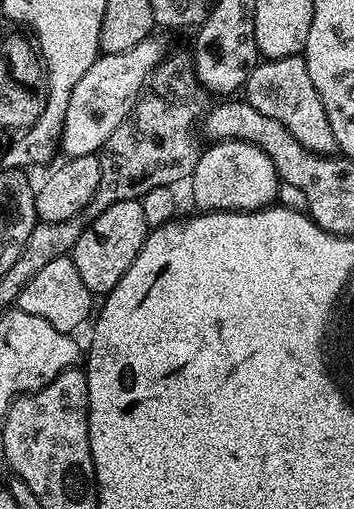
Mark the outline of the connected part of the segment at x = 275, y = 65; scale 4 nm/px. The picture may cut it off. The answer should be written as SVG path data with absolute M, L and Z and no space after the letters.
M305 56L263 60L252 71L252 75L248 75L244 100L256 107L256 111L268 115L268 119L276 119L276 123L288 127L292 139L296 139L296 143L300 143L308 151L330 155L338 149L336 135L332 135L332 127L324 111L324 103L320 103L320 95L316 95L316 87L312 87L312 79L308 76Z

